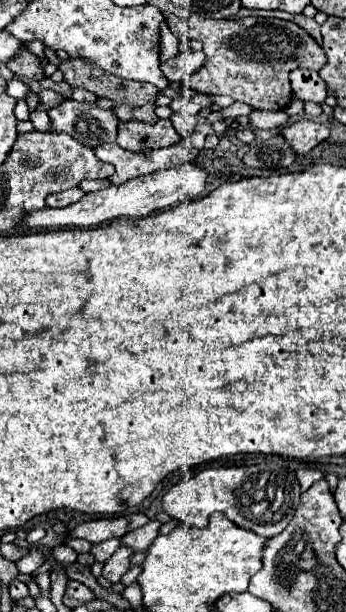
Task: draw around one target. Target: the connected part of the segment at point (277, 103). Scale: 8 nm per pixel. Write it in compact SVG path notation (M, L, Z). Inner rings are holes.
M189 16L183 20L183 36L203 42L207 62L191 74L191 90L199 94L223 94L237 102L247 102L257 110L283 110L291 100L289 72L295 68L321 70L325 54L319 44L297 24L275 18L243 20L203 20Z

